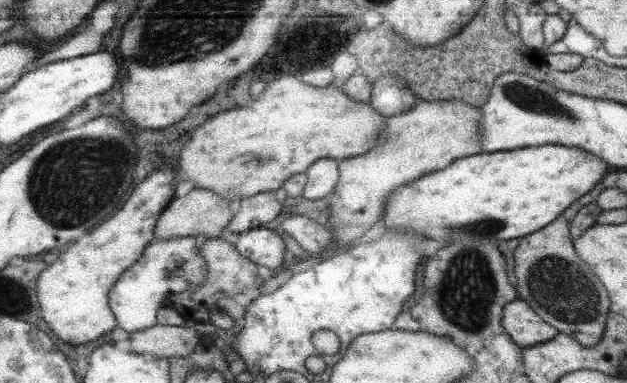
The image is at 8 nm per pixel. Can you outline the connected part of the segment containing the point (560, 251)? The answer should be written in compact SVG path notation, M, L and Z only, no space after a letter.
M560 215L546 227L519 238L514 252L517 293L559 332L577 339L582 347L594 347L604 335L611 299L598 276L578 257L569 222Z

